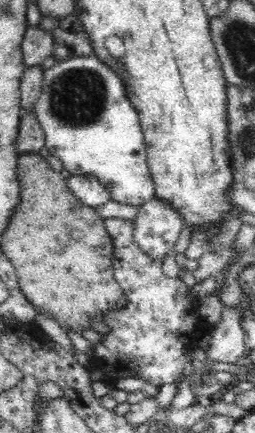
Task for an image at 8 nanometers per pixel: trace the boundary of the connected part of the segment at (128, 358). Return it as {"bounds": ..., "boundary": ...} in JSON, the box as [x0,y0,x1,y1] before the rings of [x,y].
{"bounds":[92,219,210,387],"boundary":[[[106,219],[104,228],[113,240],[114,271],[115,279],[123,288],[127,296],[127,305],[122,310],[108,311],[102,321],[105,323],[107,333],[102,335],[101,342],[92,343],[93,360],[99,371],[108,375],[109,379],[103,383],[112,385],[119,379],[125,377],[138,377],[147,383],[160,387],[165,383],[173,383],[181,377],[183,366],[187,363],[185,349],[193,350],[199,339],[209,330],[210,324],[199,316],[198,302],[189,296],[189,289],[182,277],[168,277],[163,273],[163,261],[155,260],[139,246],[135,245],[133,233],[135,233],[135,222],[126,219]]]}

